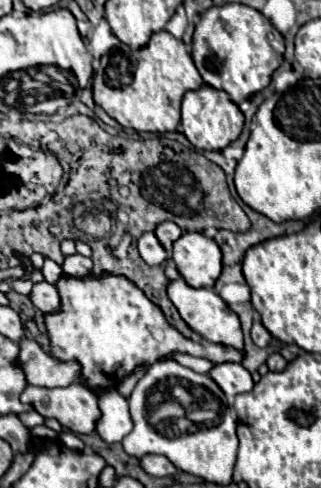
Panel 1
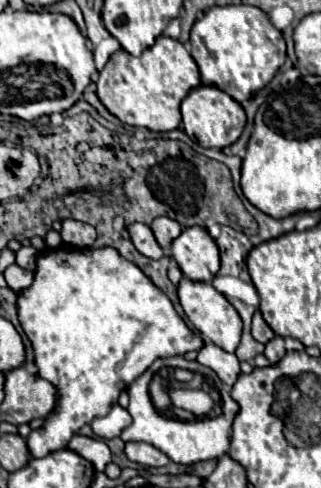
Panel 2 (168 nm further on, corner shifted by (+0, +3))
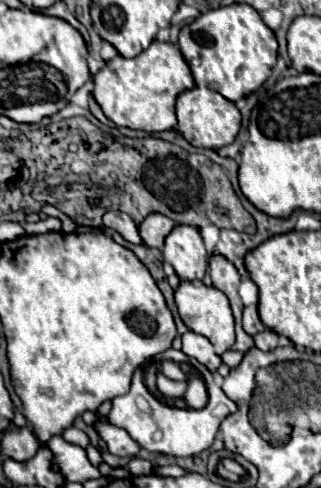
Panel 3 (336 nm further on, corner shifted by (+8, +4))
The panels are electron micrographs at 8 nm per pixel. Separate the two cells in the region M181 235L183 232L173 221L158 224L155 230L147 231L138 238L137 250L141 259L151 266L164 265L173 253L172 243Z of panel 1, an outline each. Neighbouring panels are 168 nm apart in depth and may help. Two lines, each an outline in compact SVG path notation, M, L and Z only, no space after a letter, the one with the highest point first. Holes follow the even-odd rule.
M164 221L164 223L158 224L153 233L156 234L158 241L160 241L162 247L167 251L167 256L171 257L173 253L173 244L174 241L183 235L183 232L180 230L180 227L176 225L173 221Z
M147 231L138 238L137 250L141 259L151 266L164 265L168 258L167 251L162 247L153 231Z

